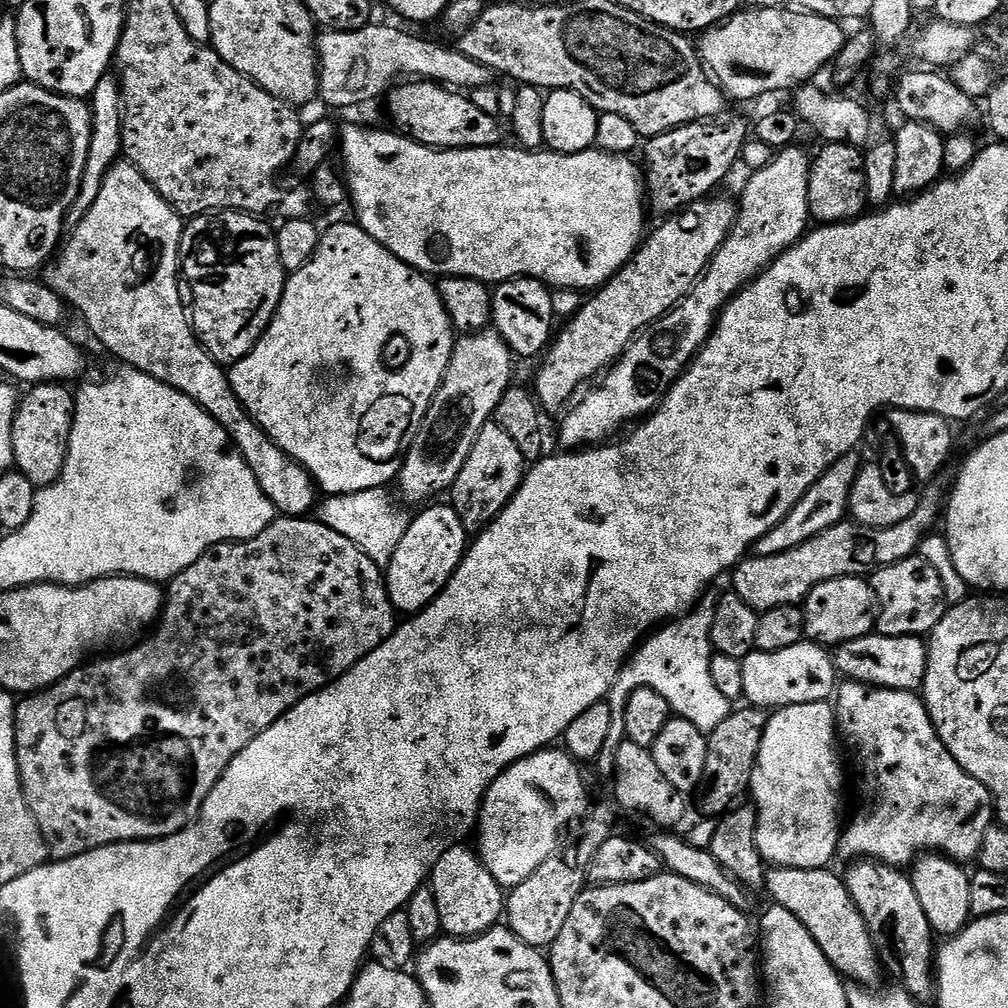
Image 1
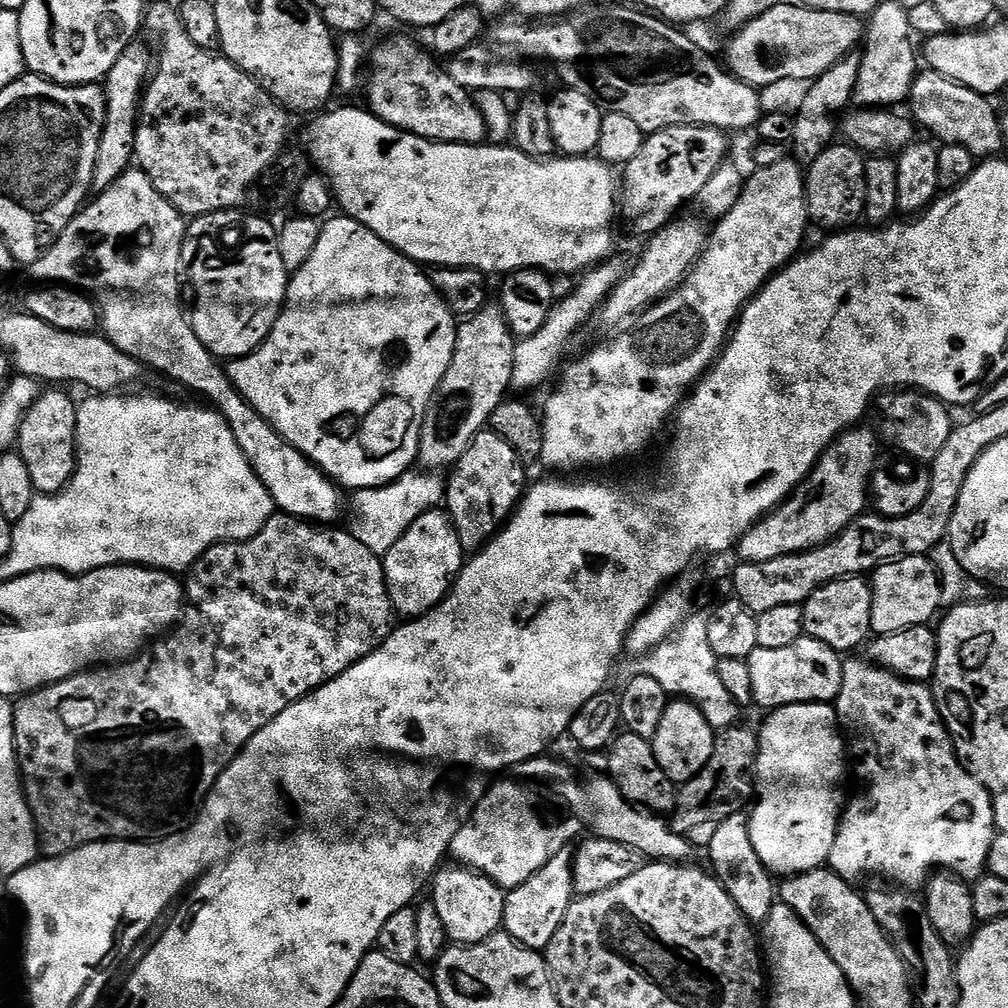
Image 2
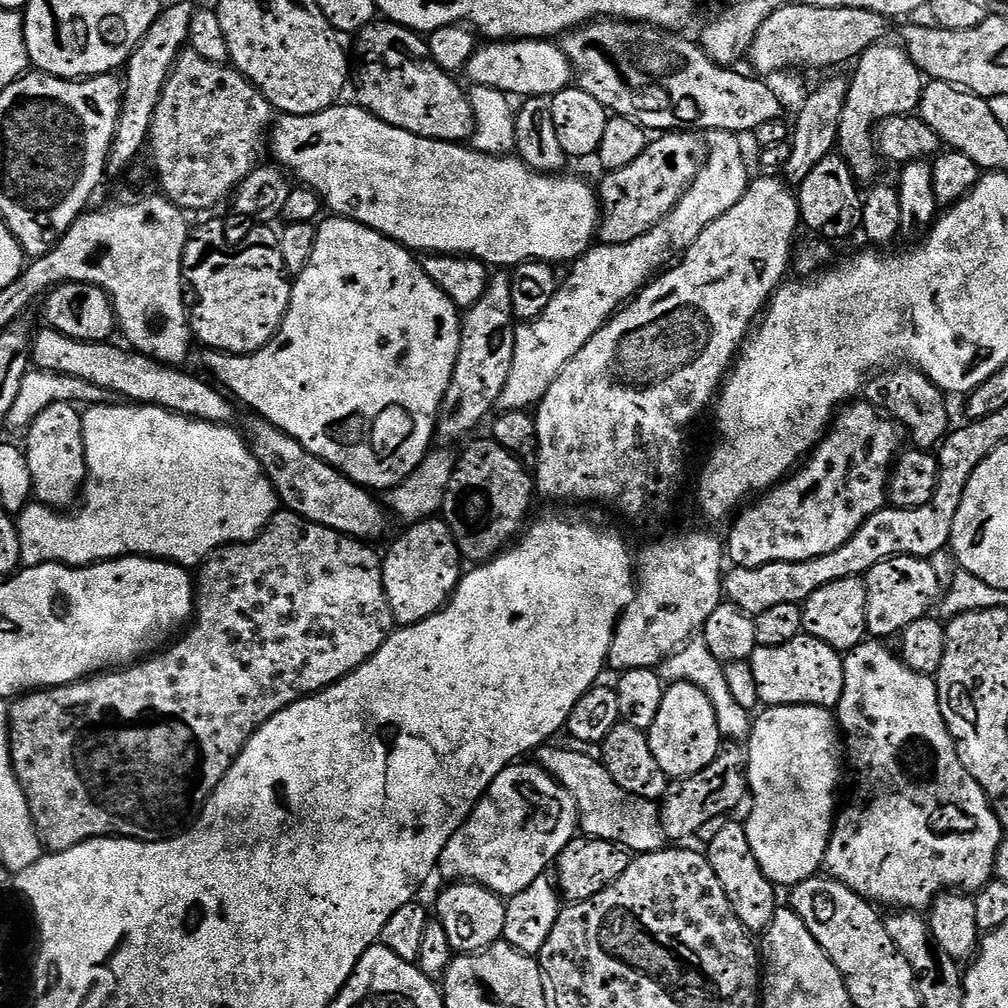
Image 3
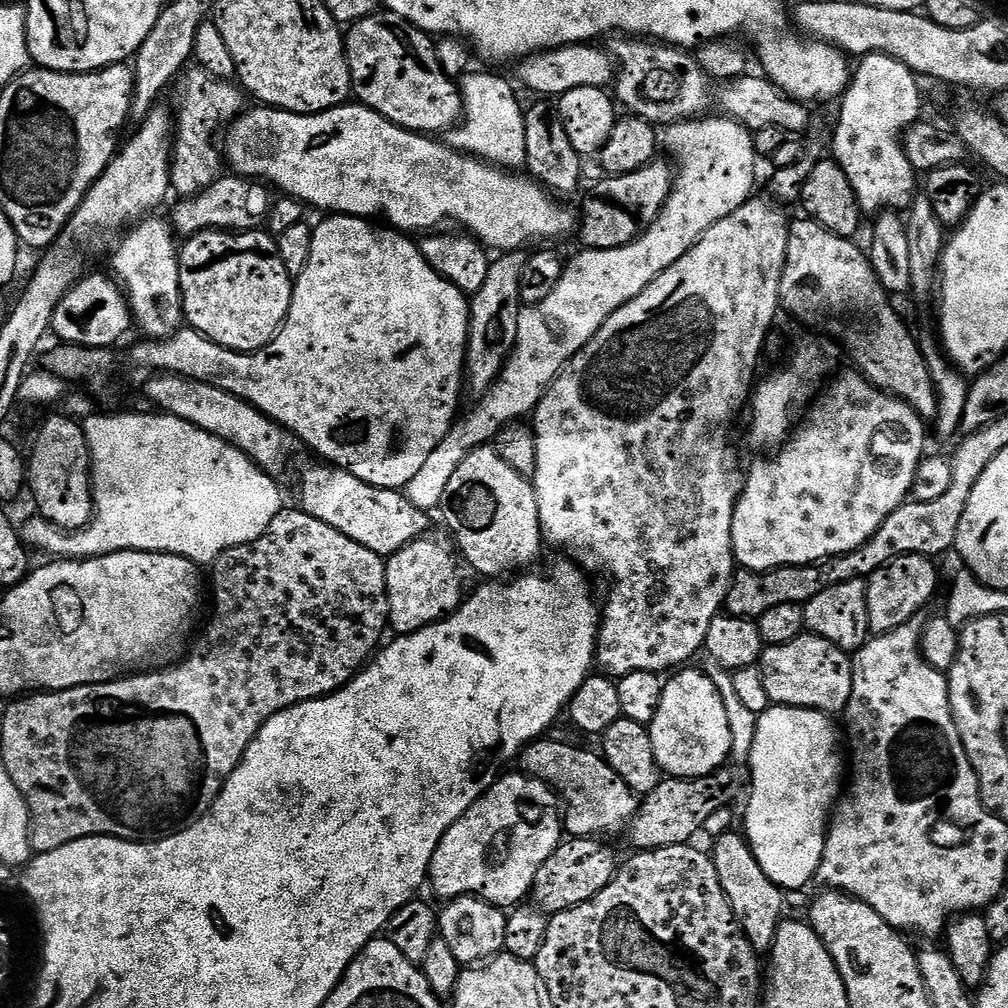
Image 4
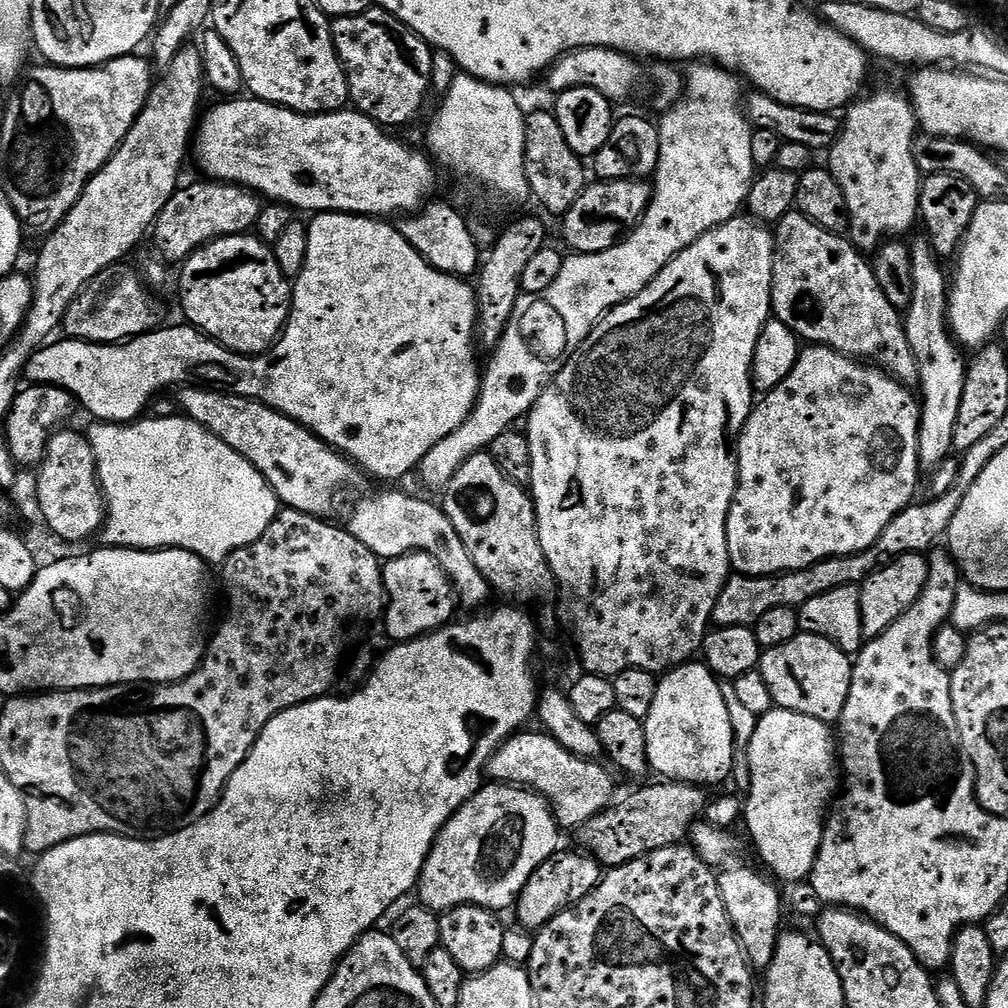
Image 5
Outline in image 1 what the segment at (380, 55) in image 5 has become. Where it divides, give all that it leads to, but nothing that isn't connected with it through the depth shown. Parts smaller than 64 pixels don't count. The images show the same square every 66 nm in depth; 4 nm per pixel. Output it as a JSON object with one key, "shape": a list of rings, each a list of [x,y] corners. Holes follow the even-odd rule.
{"shape":[[[416,78],[401,84],[404,84],[401,88],[393,87],[387,93],[386,101],[388,100],[388,108],[392,111],[393,118],[401,124],[399,127],[413,140],[429,144],[432,148],[490,148],[501,143],[500,135],[503,134],[504,128],[492,117],[495,115],[478,107],[463,91],[453,90],[427,78]]]}

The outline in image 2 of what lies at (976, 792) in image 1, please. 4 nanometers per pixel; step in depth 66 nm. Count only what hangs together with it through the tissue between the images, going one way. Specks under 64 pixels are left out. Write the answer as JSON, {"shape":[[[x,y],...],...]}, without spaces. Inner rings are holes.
{"shape":[[[856,658],[844,660],[842,686],[840,693],[836,695],[834,707],[836,716],[840,719],[843,735],[850,745],[851,759],[852,756],[856,759],[856,780],[860,783],[861,792],[849,804],[847,801],[846,807],[843,809],[840,825],[834,838],[834,846],[830,846],[827,867],[849,882],[857,882],[856,880],[862,879],[863,876],[885,876],[888,879],[885,881],[905,890],[916,890],[916,887],[919,889],[937,870],[958,876],[965,882],[979,880],[981,876],[985,875],[988,866],[988,854],[992,839],[998,835],[994,810],[992,809],[992,796],[960,764],[960,759],[957,758],[956,750],[952,746],[952,738],[948,735],[948,729],[941,723],[940,712],[936,708],[936,699],[932,696],[931,687],[928,684],[916,684],[912,680],[902,680],[893,672],[877,668],[867,659],[852,659]]]}

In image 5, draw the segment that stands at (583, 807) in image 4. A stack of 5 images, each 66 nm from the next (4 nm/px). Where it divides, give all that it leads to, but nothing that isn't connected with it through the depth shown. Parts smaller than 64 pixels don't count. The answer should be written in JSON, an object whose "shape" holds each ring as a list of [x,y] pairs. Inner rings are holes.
{"shape":[[[521,730],[508,737],[492,755],[486,772],[493,781],[537,792],[552,805],[557,825],[561,829],[579,829],[600,812],[613,807],[612,795],[616,792],[616,784],[612,781],[611,774],[602,765],[596,764],[600,762],[566,750],[566,746],[559,744],[543,730],[528,731]]]}

